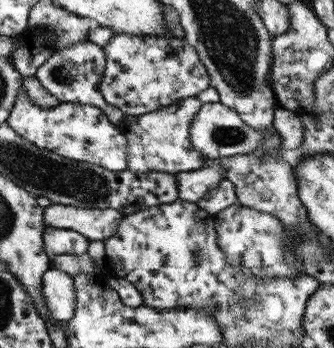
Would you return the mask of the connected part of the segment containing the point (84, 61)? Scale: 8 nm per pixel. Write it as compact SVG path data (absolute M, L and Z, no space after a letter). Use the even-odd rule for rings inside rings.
M89 39L63 47L61 51L55 51L51 58L39 66L35 77L42 86L61 103L74 102L96 106L108 115L108 118L116 124L120 124L126 117L120 108L109 104L101 95L100 84L103 81L103 73L106 69L106 58L103 47L93 43Z

